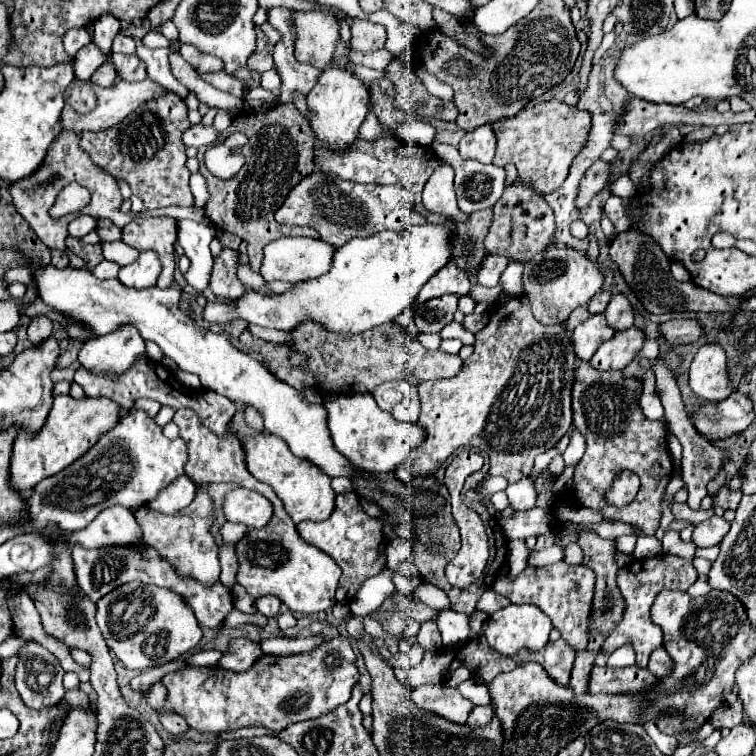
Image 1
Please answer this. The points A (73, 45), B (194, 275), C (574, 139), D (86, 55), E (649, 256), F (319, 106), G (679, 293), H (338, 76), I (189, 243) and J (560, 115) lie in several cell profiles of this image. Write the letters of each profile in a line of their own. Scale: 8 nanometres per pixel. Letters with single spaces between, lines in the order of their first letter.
A
B I
C J
D
E G
F H

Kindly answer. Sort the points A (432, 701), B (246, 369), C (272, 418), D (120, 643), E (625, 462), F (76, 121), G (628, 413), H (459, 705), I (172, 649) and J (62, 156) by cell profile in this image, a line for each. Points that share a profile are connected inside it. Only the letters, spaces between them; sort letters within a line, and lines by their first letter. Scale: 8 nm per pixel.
A H
B C
D I
E G
F
J

